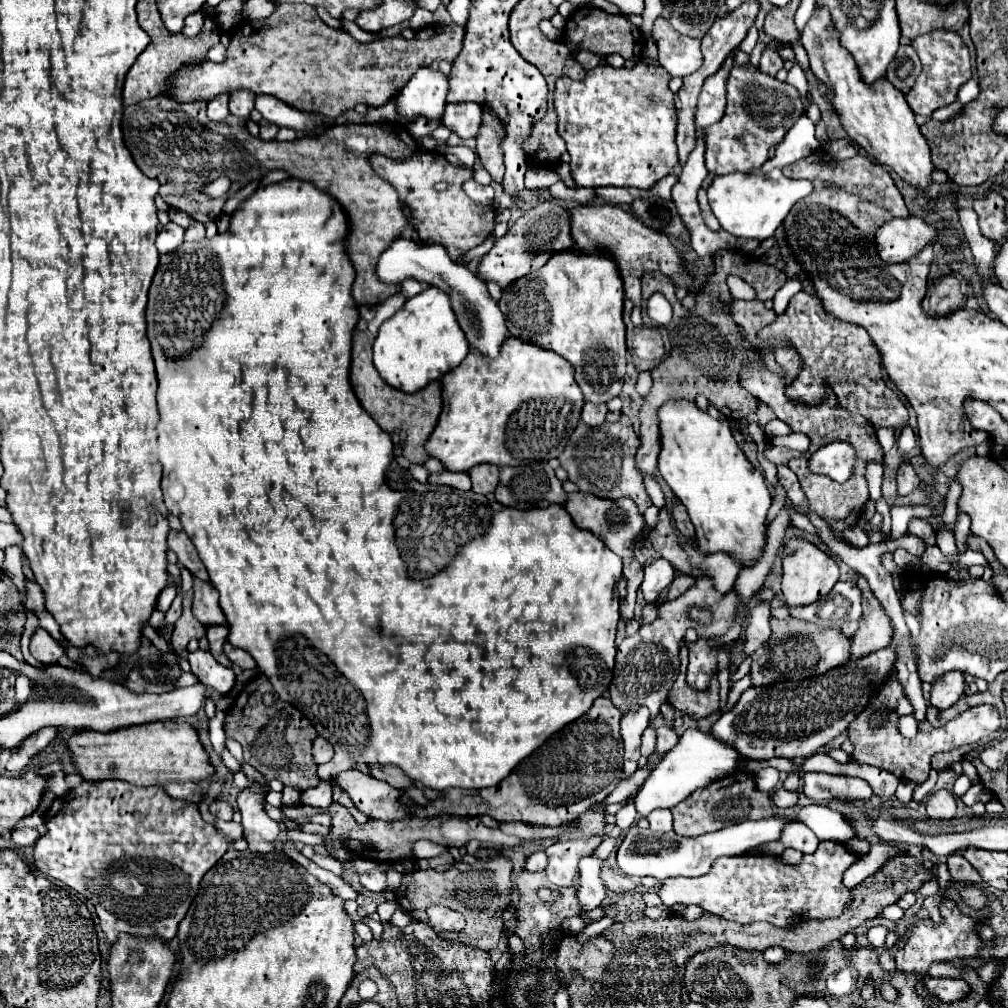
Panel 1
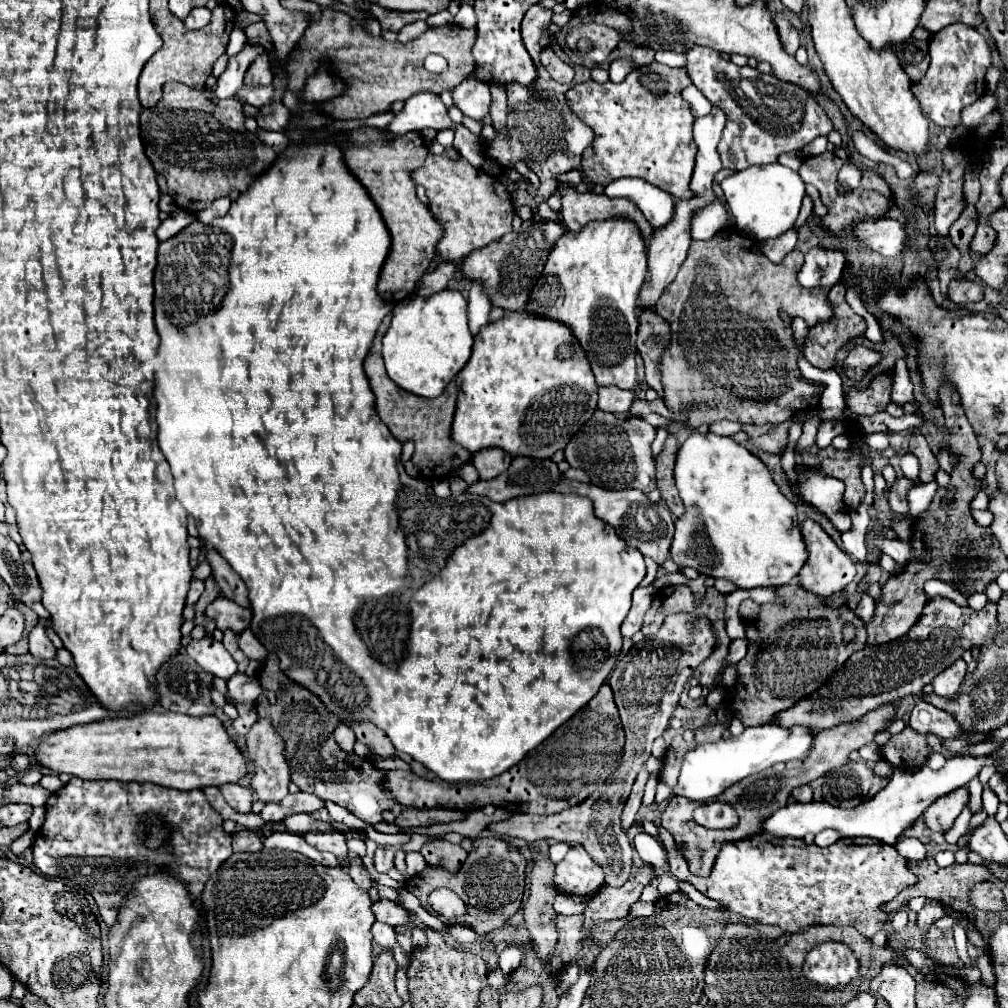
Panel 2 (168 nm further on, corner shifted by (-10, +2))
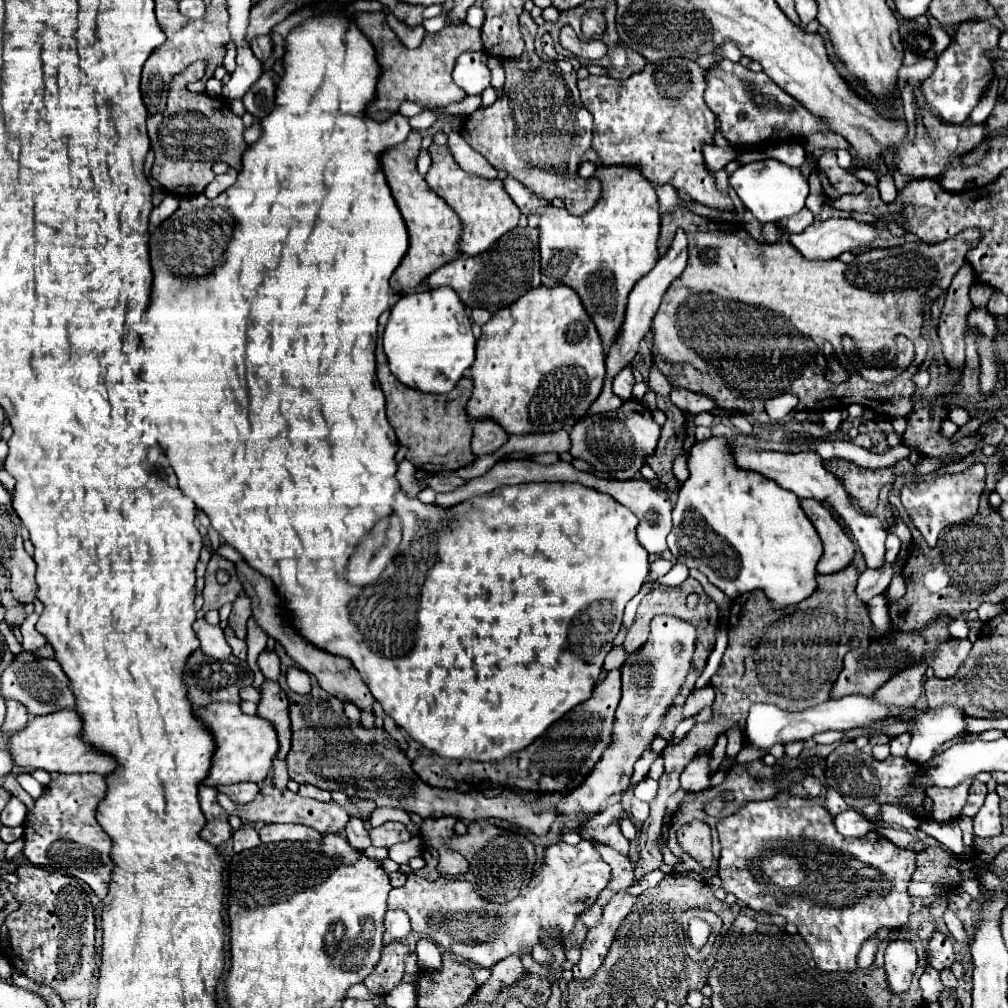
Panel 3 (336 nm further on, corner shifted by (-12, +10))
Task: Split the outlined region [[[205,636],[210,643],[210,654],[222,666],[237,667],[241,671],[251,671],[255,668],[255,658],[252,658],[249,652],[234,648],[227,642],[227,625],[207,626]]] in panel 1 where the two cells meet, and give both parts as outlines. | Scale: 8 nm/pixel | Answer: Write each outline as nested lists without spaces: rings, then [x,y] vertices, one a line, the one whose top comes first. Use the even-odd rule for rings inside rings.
[[[213,625],[207,626],[206,638],[210,643],[209,652],[214,656],[214,659],[222,666],[233,667],[226,654],[224,654],[224,643],[227,642],[228,628],[227,625]]]
[[[228,642],[224,643],[223,650],[233,667],[237,667],[241,671],[251,671],[255,668],[255,658],[252,658],[249,652],[234,648]]]

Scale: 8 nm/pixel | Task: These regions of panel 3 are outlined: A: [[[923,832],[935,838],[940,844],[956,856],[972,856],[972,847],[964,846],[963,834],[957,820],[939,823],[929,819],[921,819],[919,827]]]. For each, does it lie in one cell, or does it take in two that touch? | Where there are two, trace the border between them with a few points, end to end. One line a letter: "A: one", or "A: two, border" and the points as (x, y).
A: one

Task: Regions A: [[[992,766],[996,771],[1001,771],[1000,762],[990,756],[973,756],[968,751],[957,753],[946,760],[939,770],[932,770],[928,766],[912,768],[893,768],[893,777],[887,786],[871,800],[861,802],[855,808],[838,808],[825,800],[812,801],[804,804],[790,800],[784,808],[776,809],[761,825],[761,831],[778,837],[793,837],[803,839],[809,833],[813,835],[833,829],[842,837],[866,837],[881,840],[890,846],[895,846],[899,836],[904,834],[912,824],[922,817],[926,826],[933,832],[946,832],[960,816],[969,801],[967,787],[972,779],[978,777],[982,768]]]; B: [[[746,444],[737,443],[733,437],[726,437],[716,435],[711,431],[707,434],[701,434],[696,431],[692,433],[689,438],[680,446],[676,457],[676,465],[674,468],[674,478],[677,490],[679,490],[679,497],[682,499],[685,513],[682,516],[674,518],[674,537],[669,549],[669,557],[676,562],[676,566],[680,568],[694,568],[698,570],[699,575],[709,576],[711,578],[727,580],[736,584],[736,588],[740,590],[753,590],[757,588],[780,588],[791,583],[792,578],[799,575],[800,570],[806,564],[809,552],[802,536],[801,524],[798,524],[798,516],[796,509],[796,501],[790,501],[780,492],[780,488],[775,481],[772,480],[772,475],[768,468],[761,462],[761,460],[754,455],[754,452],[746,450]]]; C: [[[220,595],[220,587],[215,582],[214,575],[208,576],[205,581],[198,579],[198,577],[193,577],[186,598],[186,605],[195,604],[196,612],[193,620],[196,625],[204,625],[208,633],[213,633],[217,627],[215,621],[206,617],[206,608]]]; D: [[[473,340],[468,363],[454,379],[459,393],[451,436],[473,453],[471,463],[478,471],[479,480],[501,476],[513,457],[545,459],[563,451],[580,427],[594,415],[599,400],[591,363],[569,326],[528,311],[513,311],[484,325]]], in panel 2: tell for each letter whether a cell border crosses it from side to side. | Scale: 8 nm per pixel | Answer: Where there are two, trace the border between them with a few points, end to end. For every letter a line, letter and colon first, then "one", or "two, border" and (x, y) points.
A: two, border (966, 789), (958, 788), (941, 795), (921, 815)
B: one
C: two, border (205, 581), (201, 592), (195, 603)
D: two, border (472, 452), (486, 447), (497, 446), (513, 456)

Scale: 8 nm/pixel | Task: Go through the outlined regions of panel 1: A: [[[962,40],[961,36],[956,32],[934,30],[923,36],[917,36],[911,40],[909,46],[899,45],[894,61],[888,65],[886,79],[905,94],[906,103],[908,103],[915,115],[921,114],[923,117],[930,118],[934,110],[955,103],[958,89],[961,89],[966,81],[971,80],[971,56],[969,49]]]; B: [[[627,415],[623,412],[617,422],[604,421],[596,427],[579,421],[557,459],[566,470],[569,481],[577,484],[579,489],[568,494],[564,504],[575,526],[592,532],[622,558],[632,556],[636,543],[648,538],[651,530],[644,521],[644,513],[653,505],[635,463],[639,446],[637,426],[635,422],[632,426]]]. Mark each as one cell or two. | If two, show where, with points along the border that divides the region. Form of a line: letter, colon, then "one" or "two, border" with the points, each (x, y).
A: two, border (911, 44), (920, 62), (920, 71), (912, 88), (905, 95)
B: two, border (579, 491), (609, 499), (627, 496), (643, 515)

